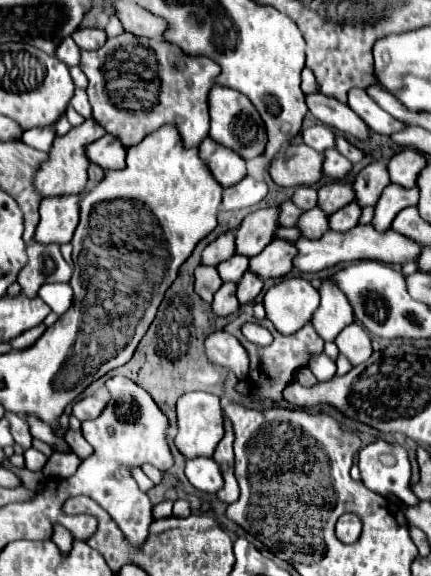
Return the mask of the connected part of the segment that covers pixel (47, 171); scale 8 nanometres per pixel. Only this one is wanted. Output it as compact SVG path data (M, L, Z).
M85 119L81 125L73 127L67 135L57 135L51 151L49 151L49 159L39 167L39 171L35 173L35 187L43 197L53 197L53 195L71 195L71 193L81 193L85 183L87 183L87 155L85 155L85 147L89 143L93 143L95 139L103 137L107 131L95 123L93 119Z

